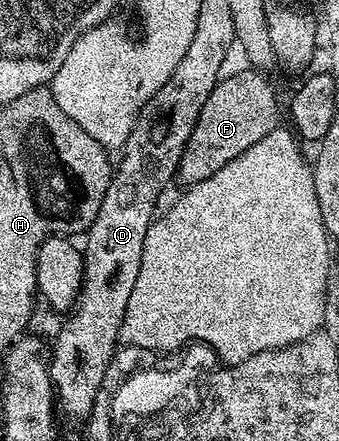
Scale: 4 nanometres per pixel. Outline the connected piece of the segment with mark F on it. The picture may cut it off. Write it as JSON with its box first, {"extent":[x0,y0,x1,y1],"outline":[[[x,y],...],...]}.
{"extent":[177,67,279,187],"outline":[[[242,67],[236,73],[228,72],[220,76],[219,82],[209,91],[201,115],[185,143],[185,151],[179,160],[177,181],[183,187],[190,187],[217,175],[225,163],[237,159],[258,143],[266,133],[276,128],[279,117],[279,97],[275,94],[275,85],[266,72],[252,67]]]}

